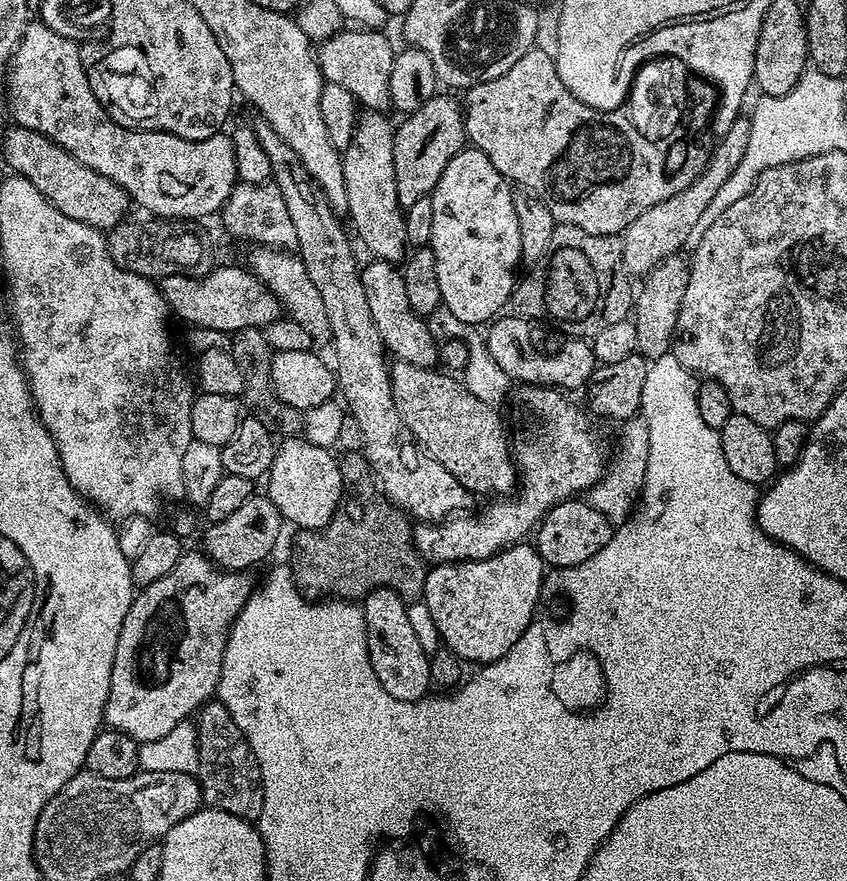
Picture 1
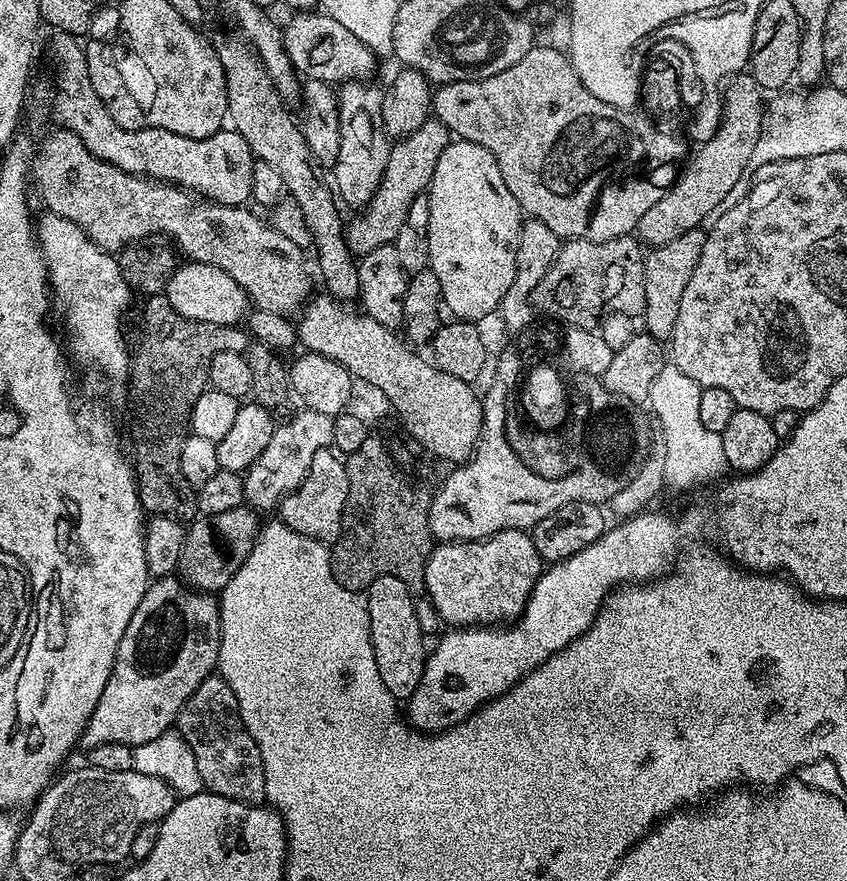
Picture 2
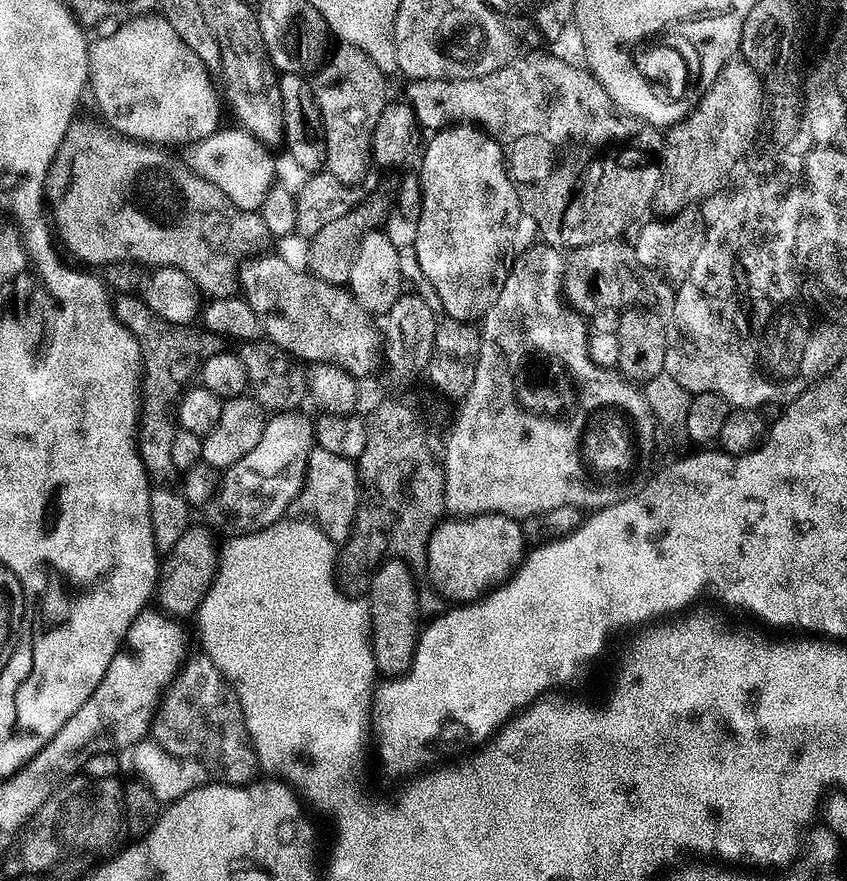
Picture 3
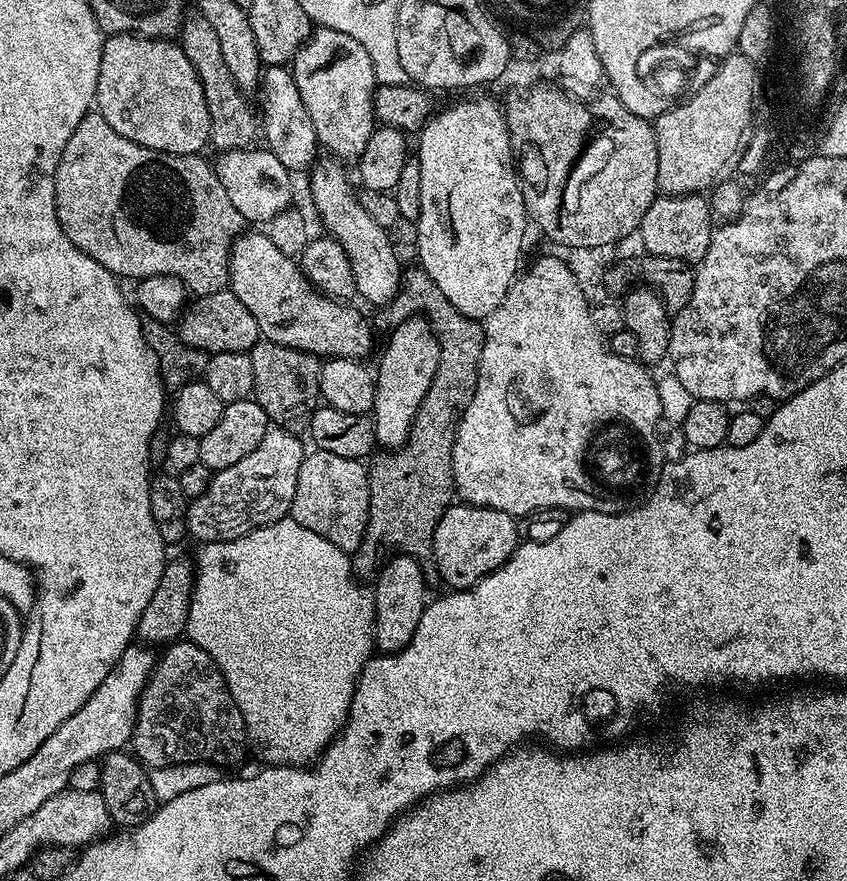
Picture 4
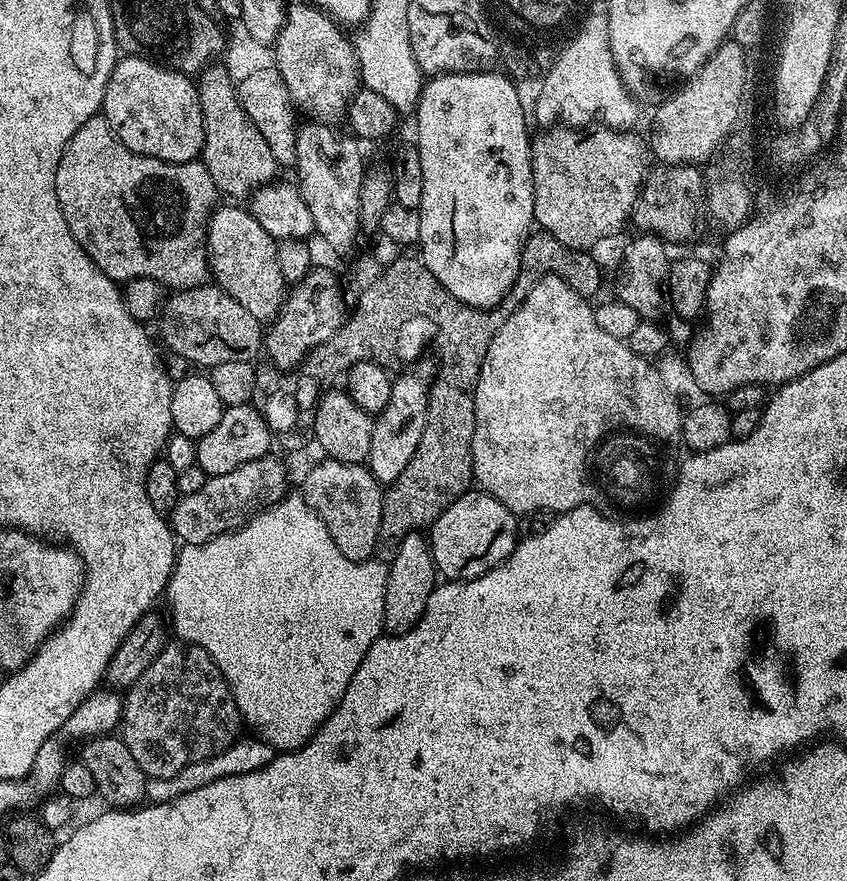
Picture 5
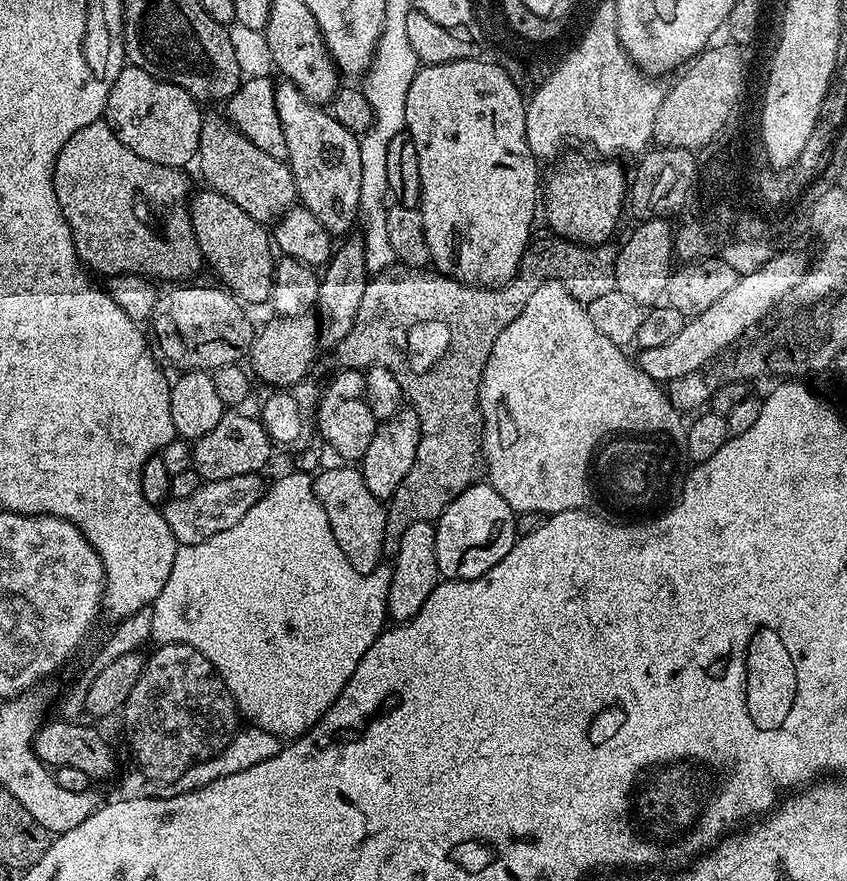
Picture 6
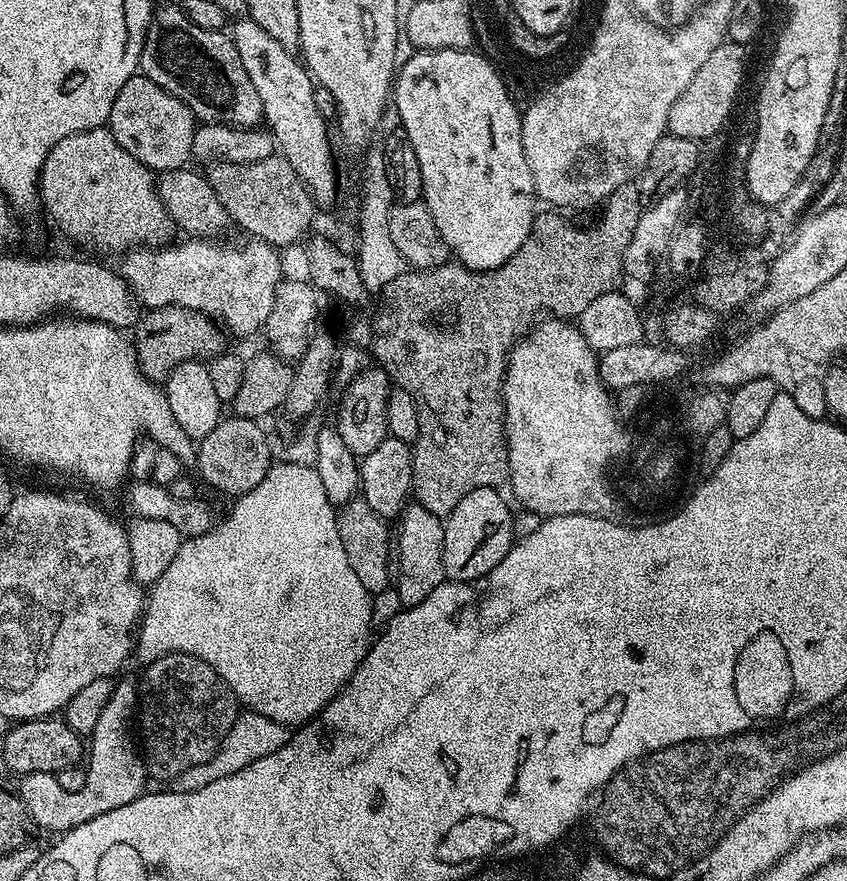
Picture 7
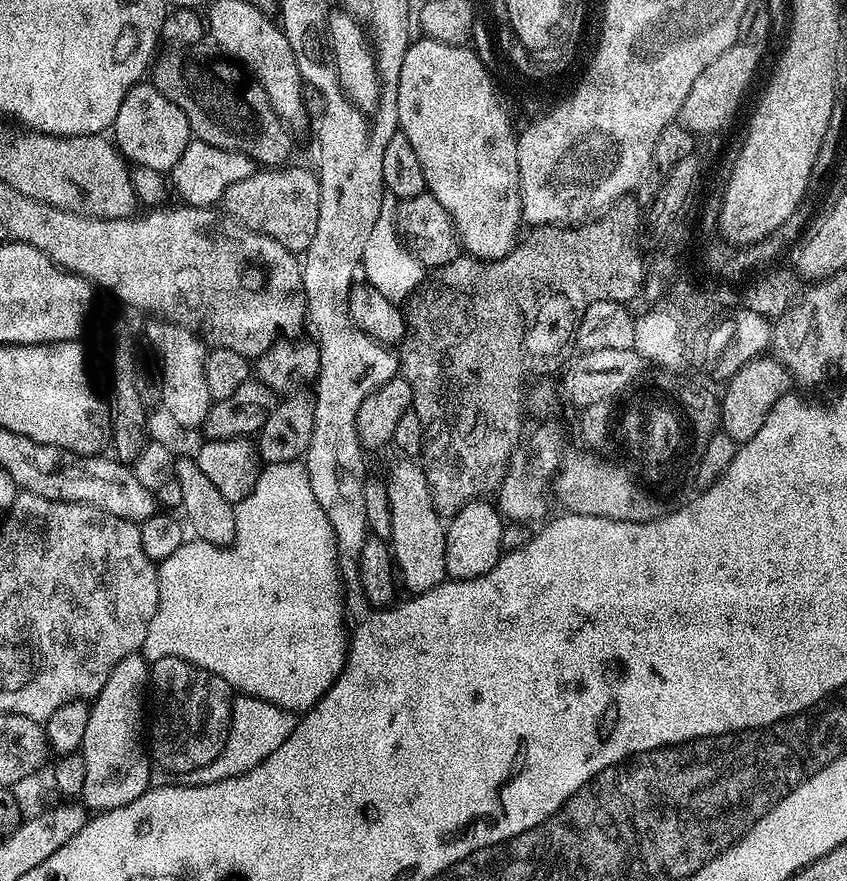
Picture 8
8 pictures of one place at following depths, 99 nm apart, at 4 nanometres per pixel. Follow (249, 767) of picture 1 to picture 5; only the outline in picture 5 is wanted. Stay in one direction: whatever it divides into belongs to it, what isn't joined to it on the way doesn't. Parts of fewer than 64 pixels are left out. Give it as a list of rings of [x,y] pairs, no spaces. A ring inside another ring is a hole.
[[[187,642],[168,643],[162,654],[158,654],[127,689],[122,700],[122,738],[126,746],[130,746],[130,754],[134,754],[134,762],[142,766],[149,778],[174,778],[174,774],[186,766],[222,754],[236,743],[241,735],[240,728],[240,711],[218,666],[202,646]]]

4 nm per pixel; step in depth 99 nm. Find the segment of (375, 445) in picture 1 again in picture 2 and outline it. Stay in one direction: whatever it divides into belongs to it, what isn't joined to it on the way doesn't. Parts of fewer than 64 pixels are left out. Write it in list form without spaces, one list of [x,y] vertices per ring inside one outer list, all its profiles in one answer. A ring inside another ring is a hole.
[[[235,39],[218,44],[222,70],[226,74],[227,119],[235,132],[246,138],[253,157],[266,162],[266,166],[271,166],[278,178],[282,178],[285,193],[302,210],[302,218],[306,218],[312,235],[311,247],[316,248],[316,260],[320,263],[323,291],[341,302],[355,301],[360,294],[358,264],[348,248],[346,220],[336,209],[337,197],[329,185],[328,188],[324,185],[321,169],[312,159],[297,117],[288,113],[289,105],[274,86],[264,63],[256,57],[251,44]]]

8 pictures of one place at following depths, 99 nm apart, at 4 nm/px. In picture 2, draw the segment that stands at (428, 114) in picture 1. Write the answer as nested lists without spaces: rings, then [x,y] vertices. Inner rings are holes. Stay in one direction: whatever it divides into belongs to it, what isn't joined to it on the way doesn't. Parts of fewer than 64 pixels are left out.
[[[429,118],[413,133],[397,139],[389,147],[386,170],[374,198],[370,198],[368,207],[353,215],[356,217],[349,219],[346,224],[348,248],[353,257],[359,258],[366,252],[381,248],[383,244],[399,241],[400,231],[405,231],[414,198],[427,193],[428,183],[434,178],[434,166],[438,166],[438,158],[442,158],[442,150],[446,150],[449,142],[448,127],[440,120]]]

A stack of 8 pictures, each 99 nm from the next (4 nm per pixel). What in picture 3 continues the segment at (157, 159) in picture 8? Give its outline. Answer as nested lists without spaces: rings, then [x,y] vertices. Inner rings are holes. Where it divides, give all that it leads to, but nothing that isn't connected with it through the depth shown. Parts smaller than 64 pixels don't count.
[[[159,14],[125,19],[112,38],[96,38],[88,45],[90,96],[92,92],[105,122],[109,124],[107,127],[121,137],[145,146],[187,146],[218,131],[222,124],[222,100],[217,85],[215,88],[208,76],[211,76],[210,69],[198,58],[198,54],[194,54],[194,50],[190,50],[190,46],[186,46],[186,42],[182,42],[182,38],[178,38],[174,26],[170,26],[170,22]],[[134,68],[146,80],[152,94],[152,106],[148,104],[148,94],[144,94],[140,102],[132,102]],[[132,108],[138,108],[134,112],[140,114],[132,114]]]

